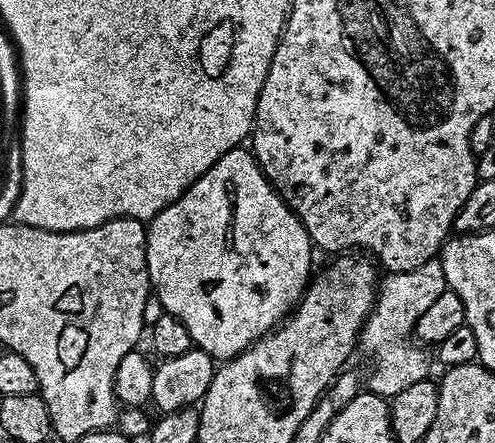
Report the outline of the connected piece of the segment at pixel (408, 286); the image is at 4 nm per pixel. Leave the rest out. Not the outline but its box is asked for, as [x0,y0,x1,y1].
[359,260,447,396]

